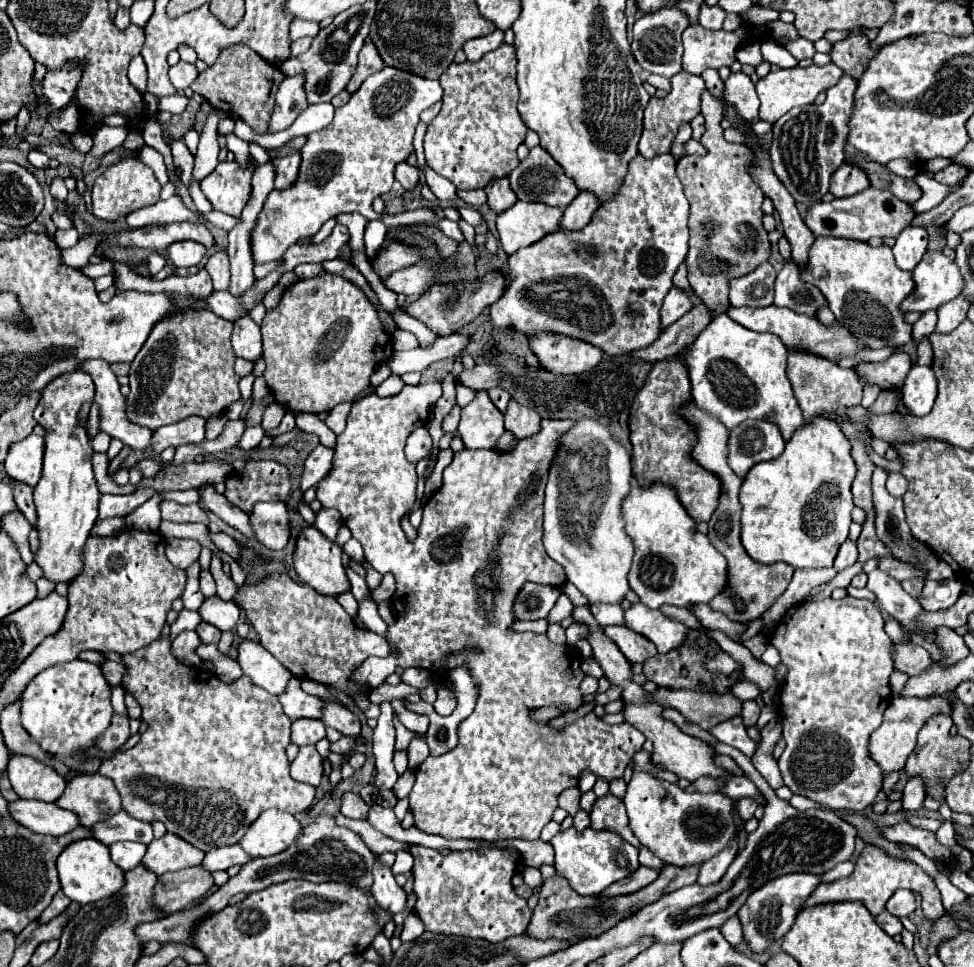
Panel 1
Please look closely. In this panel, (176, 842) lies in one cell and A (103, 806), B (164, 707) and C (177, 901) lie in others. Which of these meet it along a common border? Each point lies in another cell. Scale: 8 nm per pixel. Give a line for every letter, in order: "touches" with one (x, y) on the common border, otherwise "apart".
A: apart
B: touches (186, 840)
C: touches (179, 870)

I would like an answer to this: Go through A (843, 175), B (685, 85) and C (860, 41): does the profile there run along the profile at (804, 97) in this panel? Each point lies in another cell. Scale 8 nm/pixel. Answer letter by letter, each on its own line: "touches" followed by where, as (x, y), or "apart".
A: apart
B: apart
C: touches (837, 66)

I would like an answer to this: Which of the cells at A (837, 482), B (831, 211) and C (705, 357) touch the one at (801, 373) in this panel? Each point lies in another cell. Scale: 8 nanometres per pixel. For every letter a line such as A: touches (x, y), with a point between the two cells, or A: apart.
A: touches (816, 416)
B: apart
C: touches (792, 389)

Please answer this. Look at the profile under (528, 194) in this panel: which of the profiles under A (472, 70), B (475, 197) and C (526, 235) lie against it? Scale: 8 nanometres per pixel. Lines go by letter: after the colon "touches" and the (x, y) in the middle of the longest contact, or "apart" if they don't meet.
A: touches (513, 168)
B: apart
C: touches (541, 202)

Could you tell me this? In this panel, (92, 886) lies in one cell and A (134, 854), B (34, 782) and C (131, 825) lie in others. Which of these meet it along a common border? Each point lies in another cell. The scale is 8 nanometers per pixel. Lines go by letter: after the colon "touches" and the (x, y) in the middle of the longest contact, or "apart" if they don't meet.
A: touches (114, 861)
B: apart
C: touches (100, 841)

